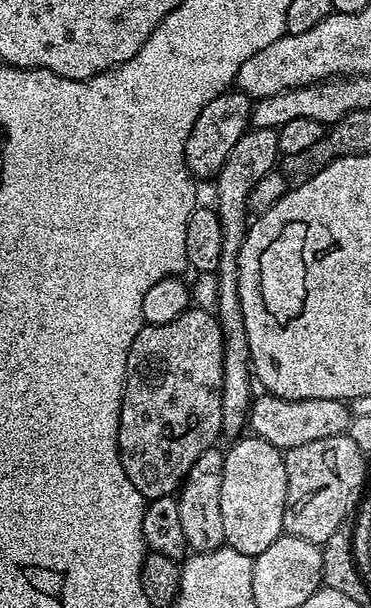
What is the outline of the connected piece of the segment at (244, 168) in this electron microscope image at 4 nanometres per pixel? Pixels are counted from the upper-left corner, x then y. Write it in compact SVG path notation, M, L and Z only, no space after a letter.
M251 128L244 136L240 136L240 140L236 140L232 152L228 152L228 160L224 160L224 164L216 175L216 183L218 182L216 209L222 229L222 251L216 271L218 275L216 317L222 329L222 351L224 352L220 408L222 409L222 434L226 436L228 434L238 436L243 433L252 401L252 393L250 394L252 367L248 352L248 332L244 332L244 312L240 308L240 292L238 291L238 257L248 229L246 214L248 215L250 194L256 188L256 184L260 184L260 180L264 180L264 176L271 173L279 162L277 130Z

